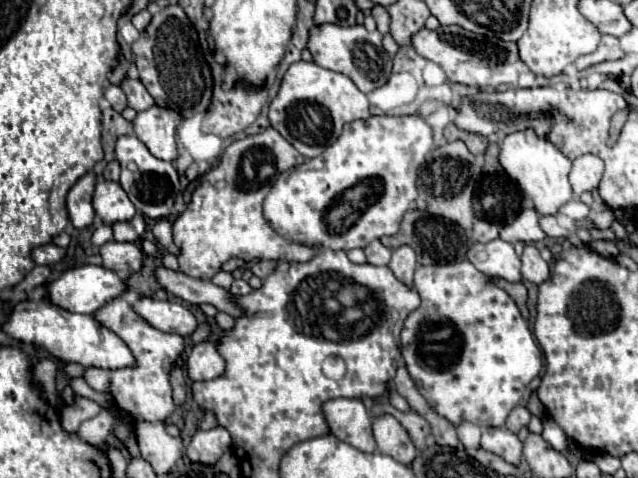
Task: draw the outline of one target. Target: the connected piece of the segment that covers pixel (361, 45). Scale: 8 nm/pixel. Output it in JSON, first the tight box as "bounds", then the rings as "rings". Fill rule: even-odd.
{"bounds":[307,23,391,93],"rings":[[[323,23],[323,25],[311,27],[307,49],[311,51],[313,61],[317,65],[349,75],[363,93],[369,93],[369,91],[385,85],[391,75],[391,57],[383,49],[381,39],[383,39],[383,35],[379,31],[369,33],[363,25],[341,27],[341,25],[333,25],[333,23]]]}

